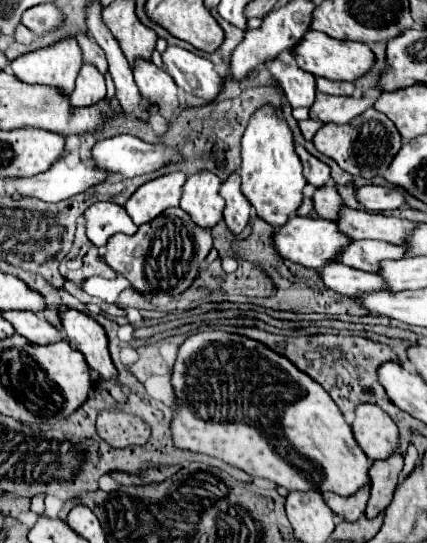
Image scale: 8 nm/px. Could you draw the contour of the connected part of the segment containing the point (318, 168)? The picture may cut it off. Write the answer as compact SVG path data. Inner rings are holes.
M297 145L297 155L301 157L303 163L303 174L307 183L321 187L329 181L329 165L325 165L323 161L319 161L317 157L313 157L303 145Z

